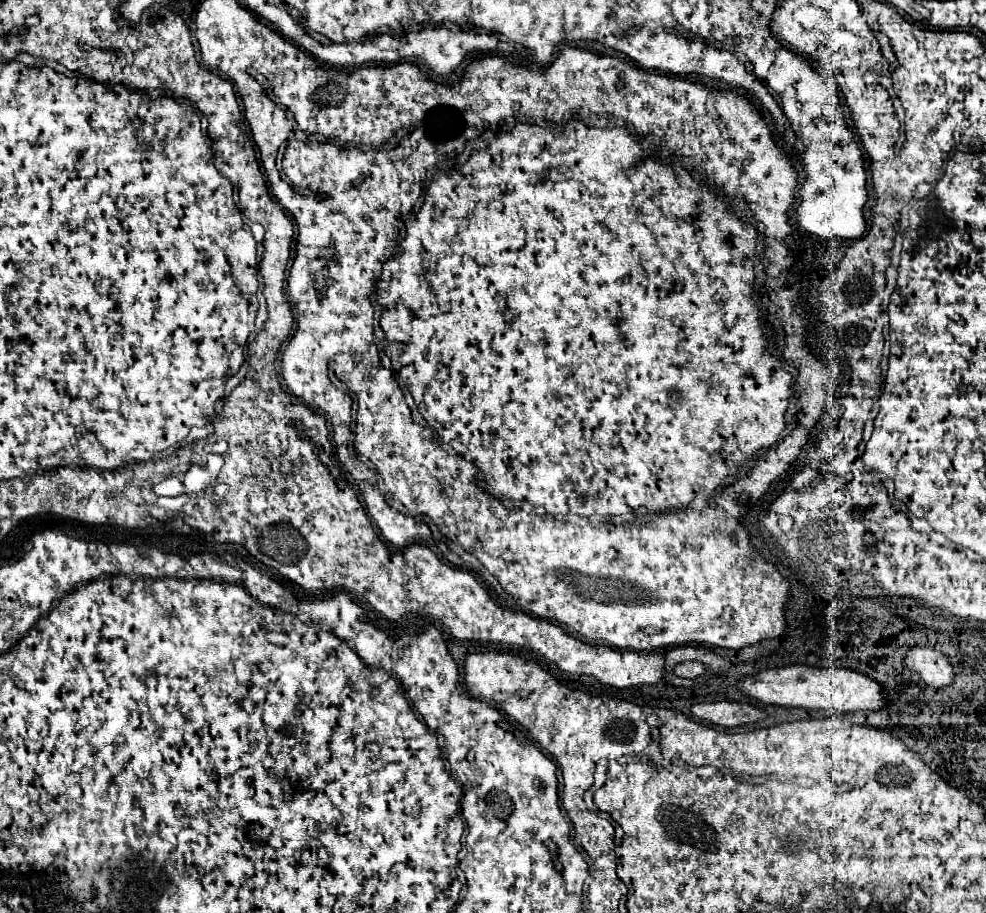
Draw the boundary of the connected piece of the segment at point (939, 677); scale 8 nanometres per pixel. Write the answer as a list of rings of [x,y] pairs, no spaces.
[[[909,648],[903,666],[919,674],[929,686],[943,688],[953,682],[953,666],[949,658],[933,648]]]

